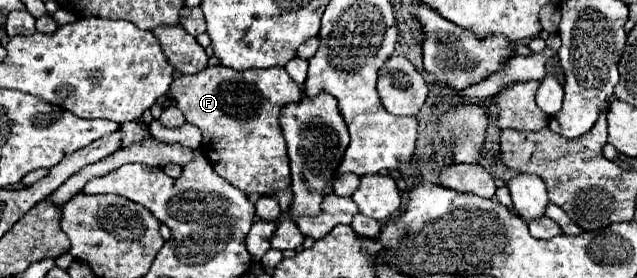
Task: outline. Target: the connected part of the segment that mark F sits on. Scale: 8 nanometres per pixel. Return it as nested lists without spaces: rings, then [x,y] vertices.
[[[208,67],[192,75],[180,75],[170,85],[170,95],[176,99],[178,109],[184,113],[186,121],[196,125],[202,131],[202,151],[210,159],[214,171],[230,181],[234,187],[242,189],[246,195],[260,193],[266,195],[274,189],[284,189],[290,185],[290,167],[286,155],[286,141],[278,123],[278,113],[282,105],[302,99],[300,87],[288,77],[284,67],[268,69],[248,69],[240,73],[238,79],[242,85],[232,85],[232,69]]]

